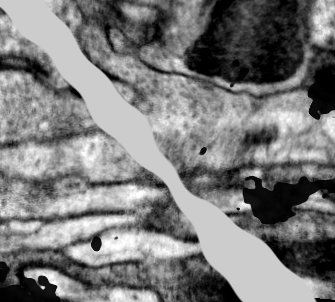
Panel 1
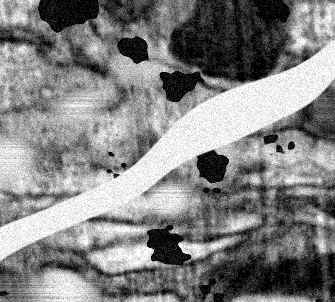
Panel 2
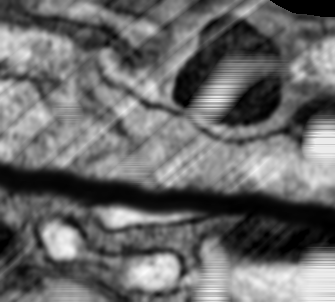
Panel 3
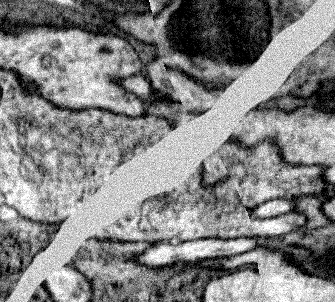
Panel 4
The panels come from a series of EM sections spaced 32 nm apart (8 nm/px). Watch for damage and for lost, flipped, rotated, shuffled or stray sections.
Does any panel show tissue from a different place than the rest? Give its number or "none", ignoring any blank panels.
none

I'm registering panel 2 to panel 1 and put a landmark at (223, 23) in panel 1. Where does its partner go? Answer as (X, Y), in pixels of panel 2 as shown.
(213, 11)

